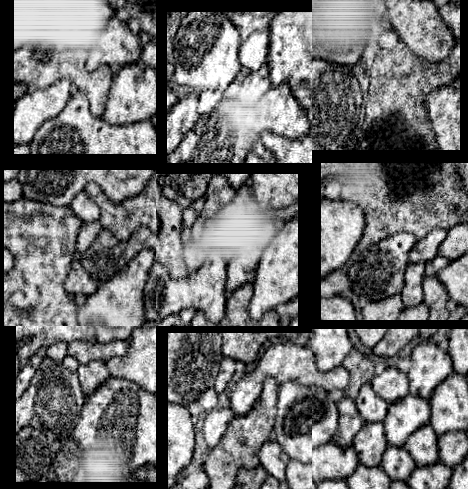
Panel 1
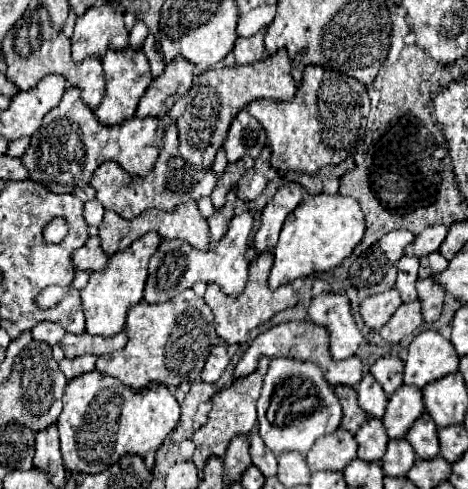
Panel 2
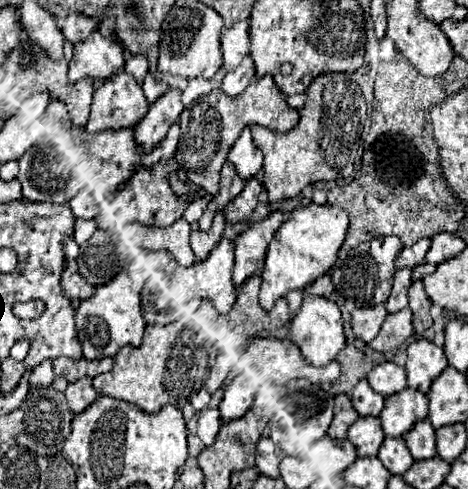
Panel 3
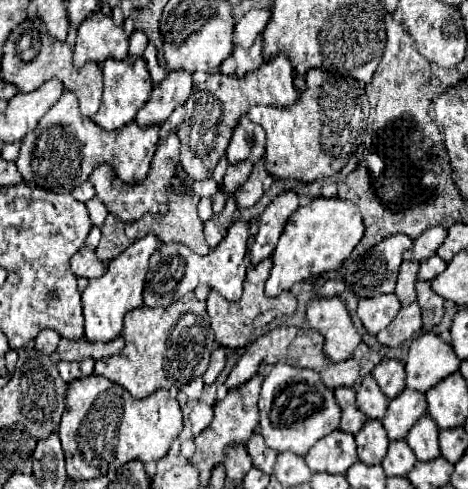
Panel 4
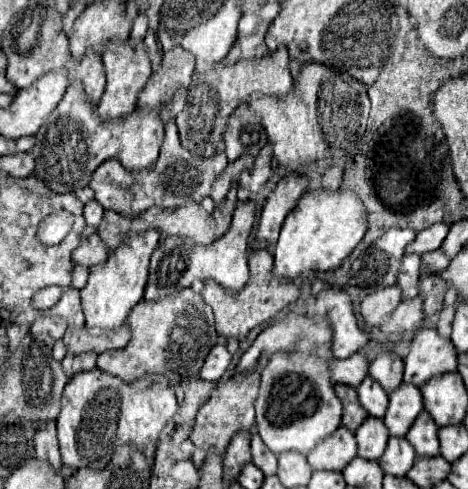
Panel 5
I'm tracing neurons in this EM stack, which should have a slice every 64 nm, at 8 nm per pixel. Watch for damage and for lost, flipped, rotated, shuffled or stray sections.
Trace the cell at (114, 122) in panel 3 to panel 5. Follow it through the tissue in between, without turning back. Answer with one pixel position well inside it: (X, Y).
(128, 63)

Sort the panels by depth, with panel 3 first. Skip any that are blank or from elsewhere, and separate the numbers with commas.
3, 1, 4, 2, 5

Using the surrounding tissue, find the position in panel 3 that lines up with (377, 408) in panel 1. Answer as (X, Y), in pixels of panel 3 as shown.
(374, 400)

